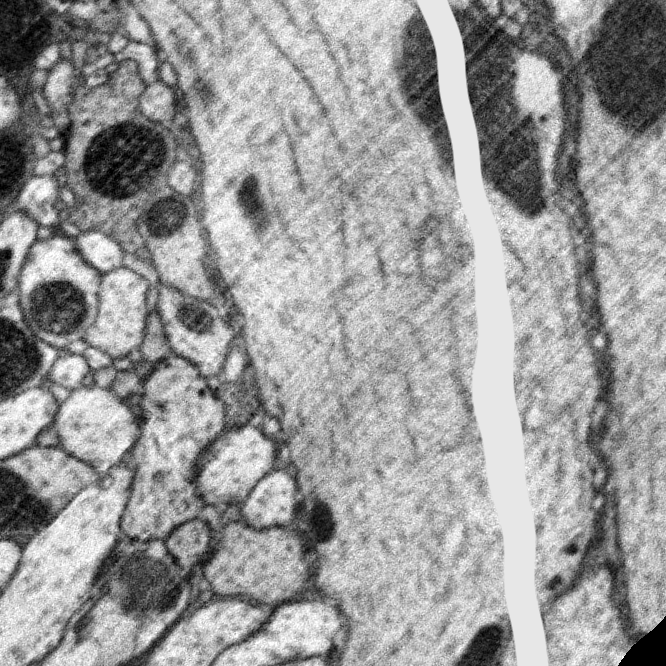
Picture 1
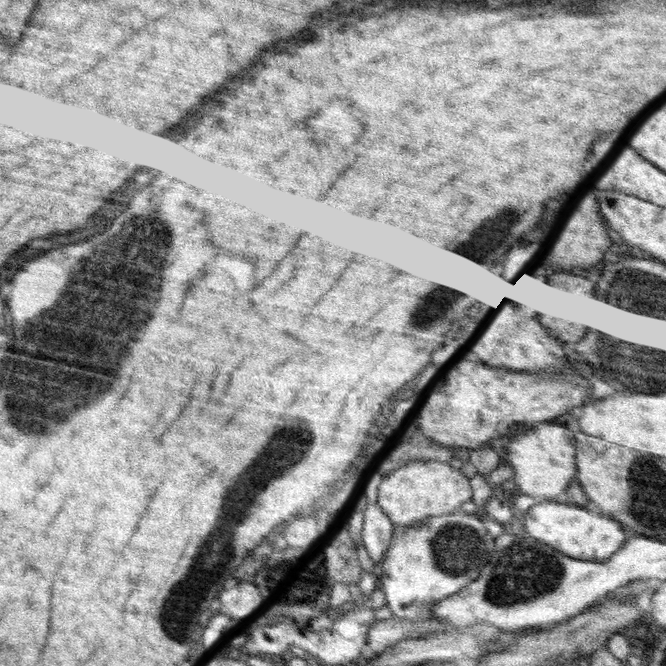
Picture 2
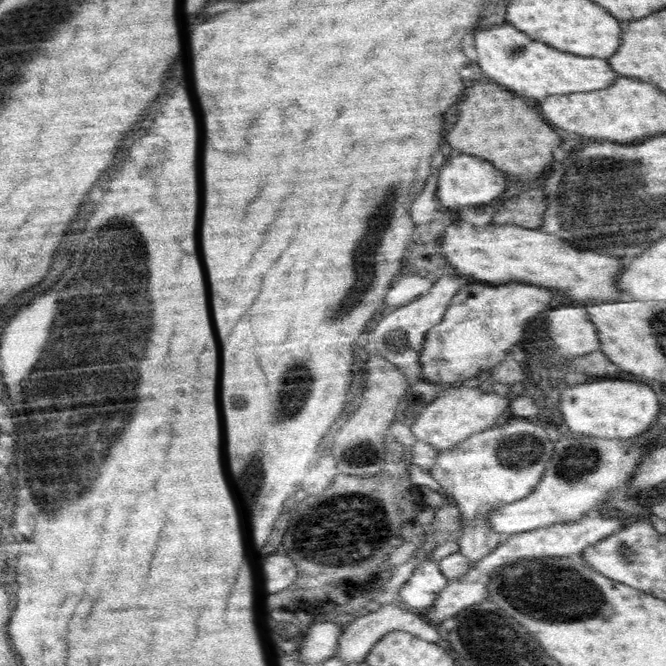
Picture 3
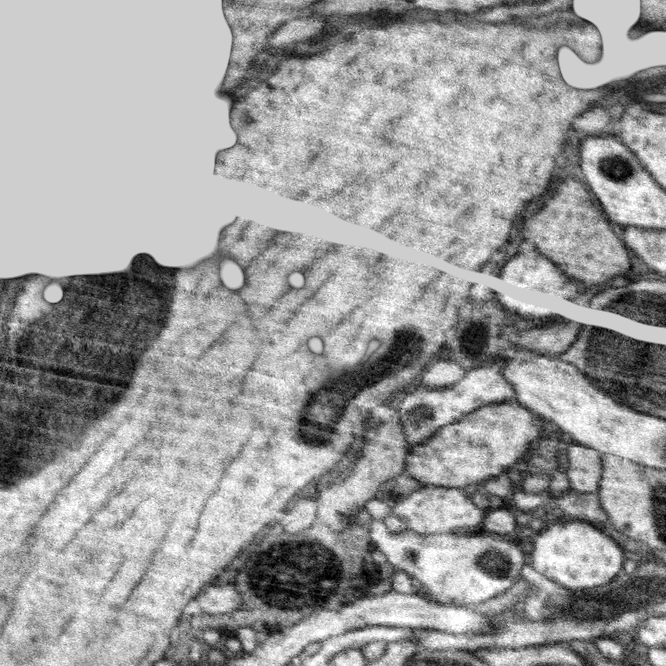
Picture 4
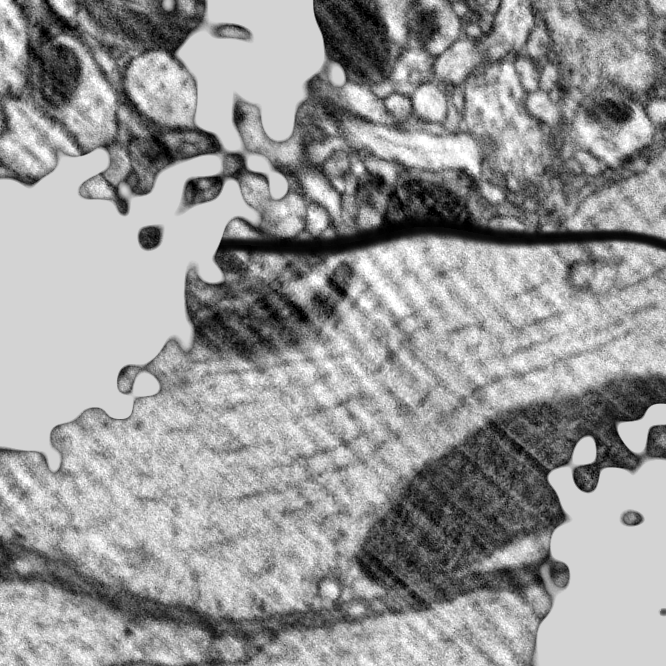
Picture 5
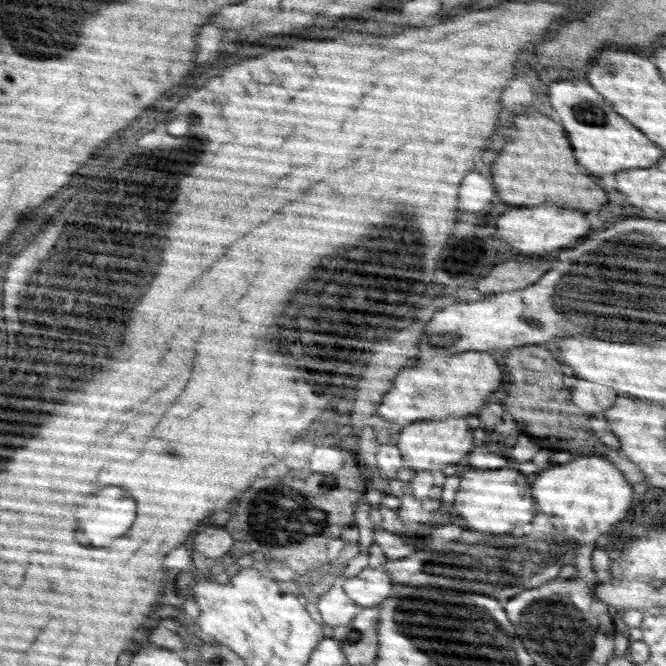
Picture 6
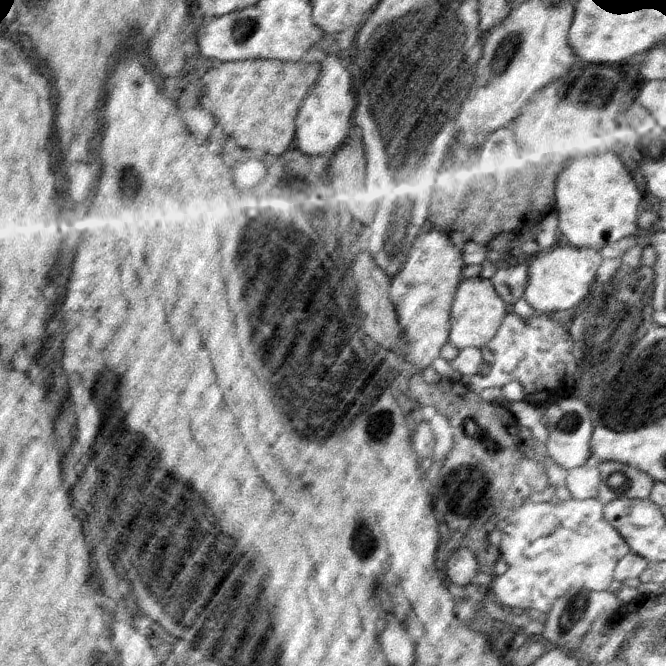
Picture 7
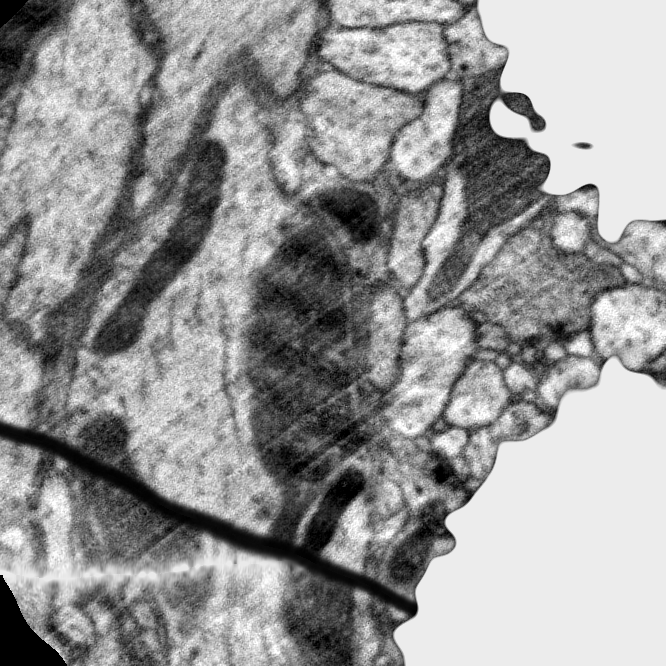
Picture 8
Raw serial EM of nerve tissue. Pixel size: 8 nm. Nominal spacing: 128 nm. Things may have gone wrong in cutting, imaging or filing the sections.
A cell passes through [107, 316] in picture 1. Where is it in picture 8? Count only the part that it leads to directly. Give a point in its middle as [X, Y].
[481, 395]

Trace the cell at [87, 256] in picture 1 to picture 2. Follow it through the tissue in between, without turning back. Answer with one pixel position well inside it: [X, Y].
[378, 530]

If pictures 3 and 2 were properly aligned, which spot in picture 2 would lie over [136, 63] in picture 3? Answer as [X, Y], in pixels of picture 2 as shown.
[234, 35]

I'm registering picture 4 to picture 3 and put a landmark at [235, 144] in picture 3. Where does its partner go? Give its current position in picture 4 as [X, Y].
[336, 154]

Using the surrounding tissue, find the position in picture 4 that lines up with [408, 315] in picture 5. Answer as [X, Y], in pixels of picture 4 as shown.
[248, 432]

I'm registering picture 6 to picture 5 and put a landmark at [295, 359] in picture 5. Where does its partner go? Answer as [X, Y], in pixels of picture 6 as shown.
[320, 295]

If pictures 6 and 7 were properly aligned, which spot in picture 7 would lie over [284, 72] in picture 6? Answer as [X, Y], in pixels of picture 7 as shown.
[81, 281]

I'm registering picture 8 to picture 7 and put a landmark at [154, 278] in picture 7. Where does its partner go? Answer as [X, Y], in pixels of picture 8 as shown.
[189, 259]

